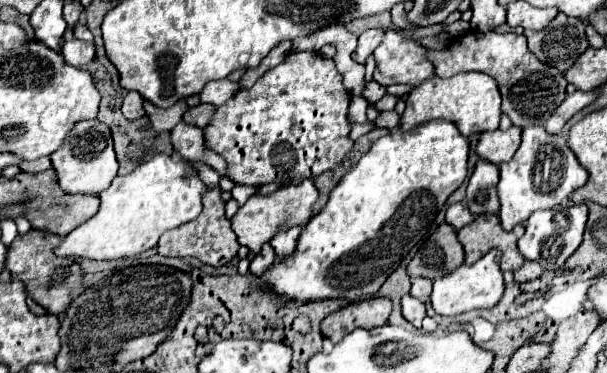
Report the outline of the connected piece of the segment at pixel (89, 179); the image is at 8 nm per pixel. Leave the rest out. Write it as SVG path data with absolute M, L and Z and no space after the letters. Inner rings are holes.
M100 120L78 122L64 138L62 148L56 150L50 158L52 158L54 170L58 172L60 186L68 194L96 194L98 196L112 184L118 172L118 160L114 154L110 128Z

